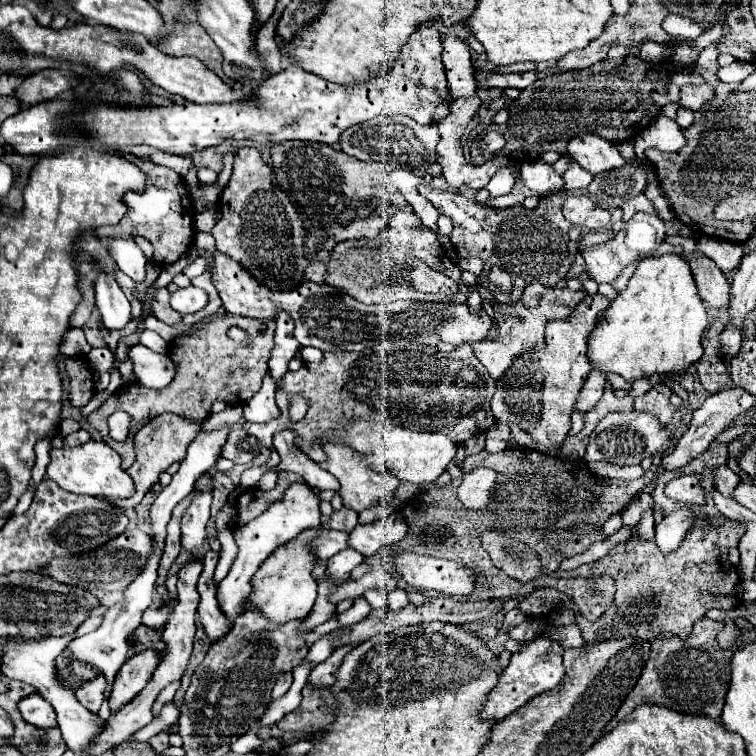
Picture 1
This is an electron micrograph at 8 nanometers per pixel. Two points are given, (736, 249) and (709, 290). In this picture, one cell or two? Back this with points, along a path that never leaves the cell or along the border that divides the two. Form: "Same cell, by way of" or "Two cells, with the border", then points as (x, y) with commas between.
Two cells, with the border (696, 252), (711, 258), (716, 263), (716, 266), (725, 273)

